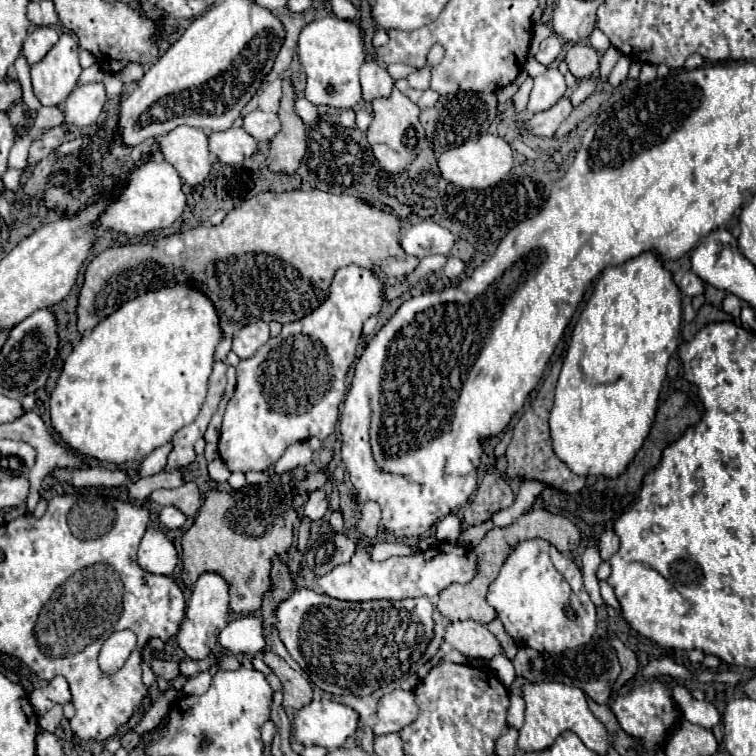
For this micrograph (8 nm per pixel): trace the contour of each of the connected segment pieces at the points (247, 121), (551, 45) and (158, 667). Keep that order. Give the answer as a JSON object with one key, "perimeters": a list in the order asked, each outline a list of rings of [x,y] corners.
{"perimeters":[[[[252,111],[244,117],[244,125],[242,129],[252,135],[256,141],[270,141],[278,129],[280,129],[280,121],[276,113],[264,113],[264,111]]],[[[550,35],[548,39],[544,39],[544,41],[542,41],[540,51],[534,55],[534,59],[536,59],[538,63],[542,63],[542,65],[550,65],[550,63],[554,63],[554,61],[556,61],[556,57],[558,57],[558,53],[560,53],[560,51],[562,51],[560,39],[558,39],[556,35]]],[[[154,659],[154,661],[152,661],[152,671],[154,671],[158,677],[164,677],[164,679],[168,679],[168,681],[172,681],[172,679],[176,679],[176,677],[180,675],[178,663],[174,663],[174,661]]]]}

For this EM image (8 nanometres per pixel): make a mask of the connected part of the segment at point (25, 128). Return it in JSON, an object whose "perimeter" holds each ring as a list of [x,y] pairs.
{"perimeter":[[[18,99],[16,103],[10,105],[10,109],[6,111],[10,123],[14,129],[18,129],[18,135],[26,135],[30,131],[30,127],[34,125],[34,119],[36,119],[36,113],[30,111],[22,99]]]}

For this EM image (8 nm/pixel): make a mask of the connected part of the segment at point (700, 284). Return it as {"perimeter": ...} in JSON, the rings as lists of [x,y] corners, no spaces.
{"perimeter":[[[686,271],[684,275],[682,275],[682,279],[680,279],[680,291],[684,293],[684,295],[688,295],[688,297],[694,297],[694,295],[700,295],[700,293],[704,293],[704,287],[706,287],[706,283],[698,277],[698,275],[694,275],[692,271]]]}

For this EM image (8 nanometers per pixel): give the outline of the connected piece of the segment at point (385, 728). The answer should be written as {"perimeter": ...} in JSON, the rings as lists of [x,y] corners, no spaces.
{"perimeter":[[[394,689],[392,693],[384,695],[378,701],[374,735],[398,733],[402,727],[414,721],[416,715],[418,715],[418,707],[414,701],[414,693],[404,689]]]}

